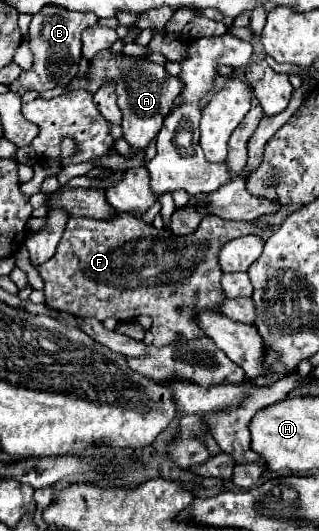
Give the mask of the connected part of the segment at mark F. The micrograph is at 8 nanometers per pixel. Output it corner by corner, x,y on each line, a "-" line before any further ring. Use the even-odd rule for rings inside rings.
117,213
111,219
87,219
87,217
69,217
63,237
57,245
55,255
39,267
39,275
45,281
47,307
57,311
67,311
77,317
93,317
105,321
113,317
117,321
131,321
139,315
147,315
153,319
153,347
165,347
179,341
191,341
199,337
207,337
205,331
197,323
199,311
215,311
221,313
221,301
225,299
221,277
223,271
219,267
219,251
221,247
235,237
271,233
273,227
261,219
239,223
221,219
217,215
207,215
197,231
181,237
167,229
155,229
153,225
129,215

